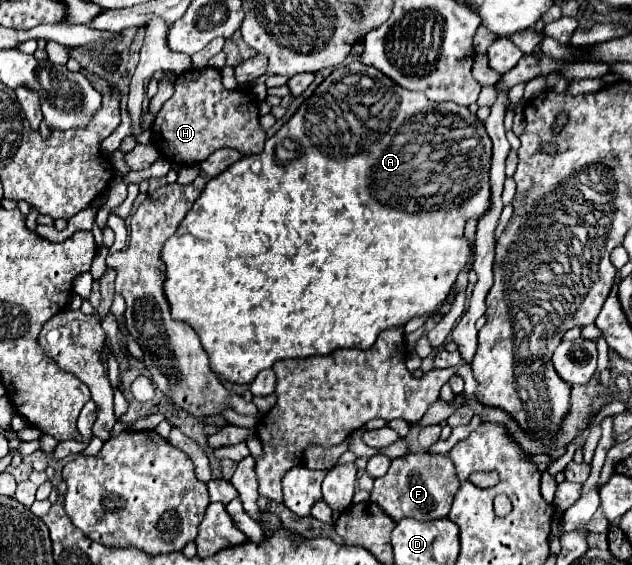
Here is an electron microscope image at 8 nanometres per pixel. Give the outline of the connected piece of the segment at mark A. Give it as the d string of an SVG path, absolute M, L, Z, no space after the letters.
M360 60L336 68L298 112L266 140L262 154L244 156L206 184L202 196L194 202L176 234L166 240L160 258L166 266L164 296L170 304L170 314L174 320L190 324L210 356L212 372L216 372L222 382L230 384L250 384L258 372L272 368L284 358L326 356L338 348L372 348L382 330L404 326L414 316L426 314L446 300L450 286L472 254L464 238L464 224L468 218L480 218L490 208L490 148L492 144L484 124L476 114L470 114L466 106L452 102L438 104L428 100L424 92L404 90Z

